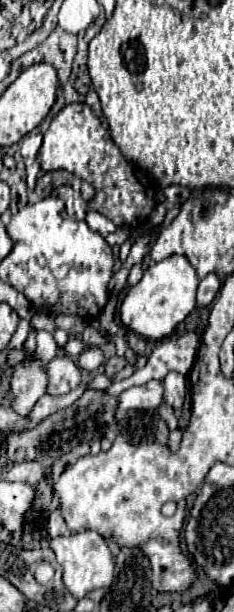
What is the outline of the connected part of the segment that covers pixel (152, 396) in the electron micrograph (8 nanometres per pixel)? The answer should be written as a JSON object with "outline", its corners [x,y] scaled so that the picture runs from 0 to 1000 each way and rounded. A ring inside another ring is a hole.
{"outline":[[[645,621],[603,631],[568,631],[517,641],[509,667],[517,670],[671,670],[705,657],[697,627],[679,621]]]}

